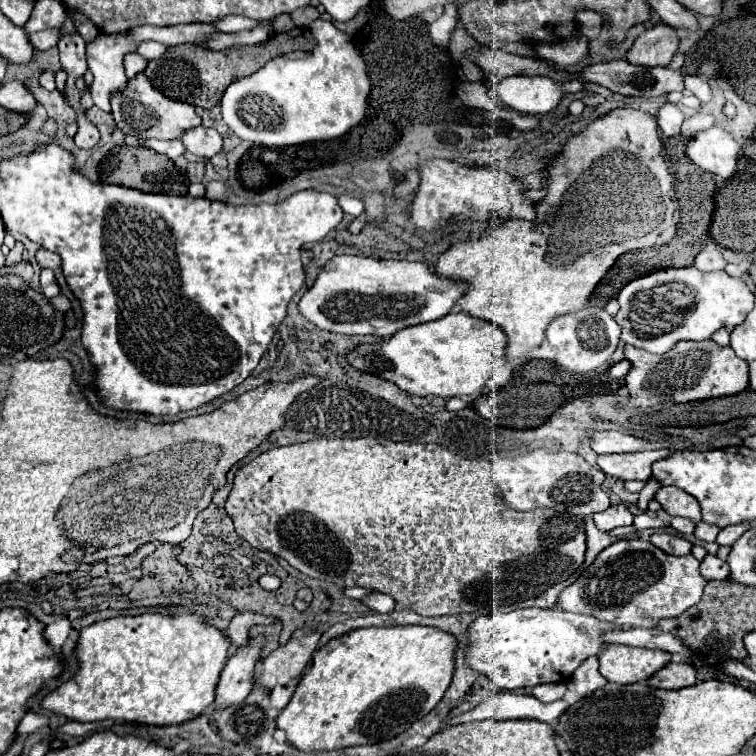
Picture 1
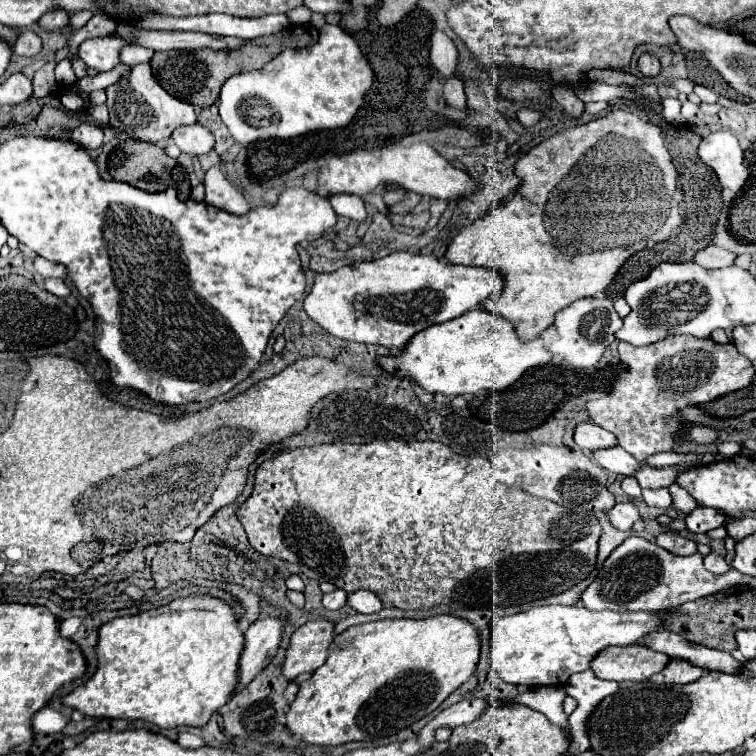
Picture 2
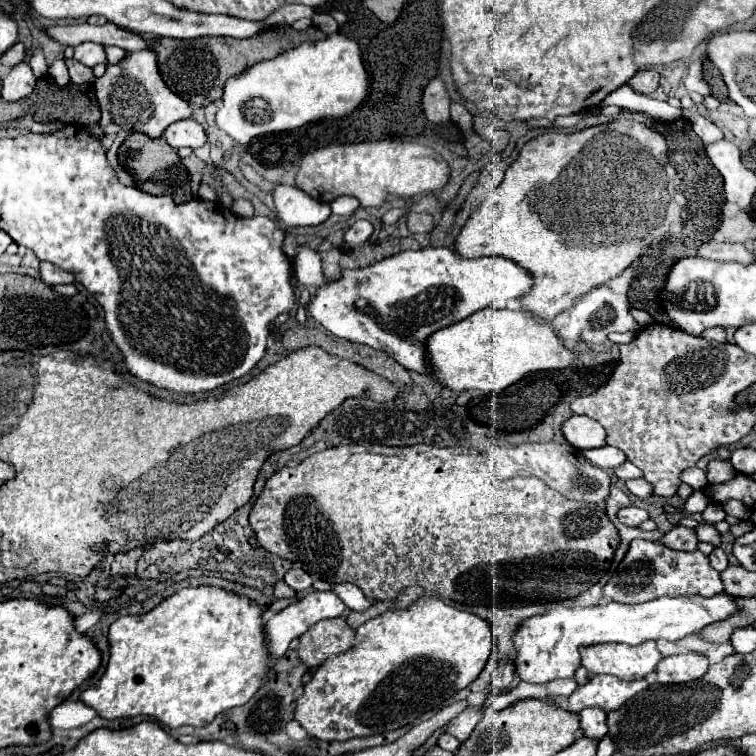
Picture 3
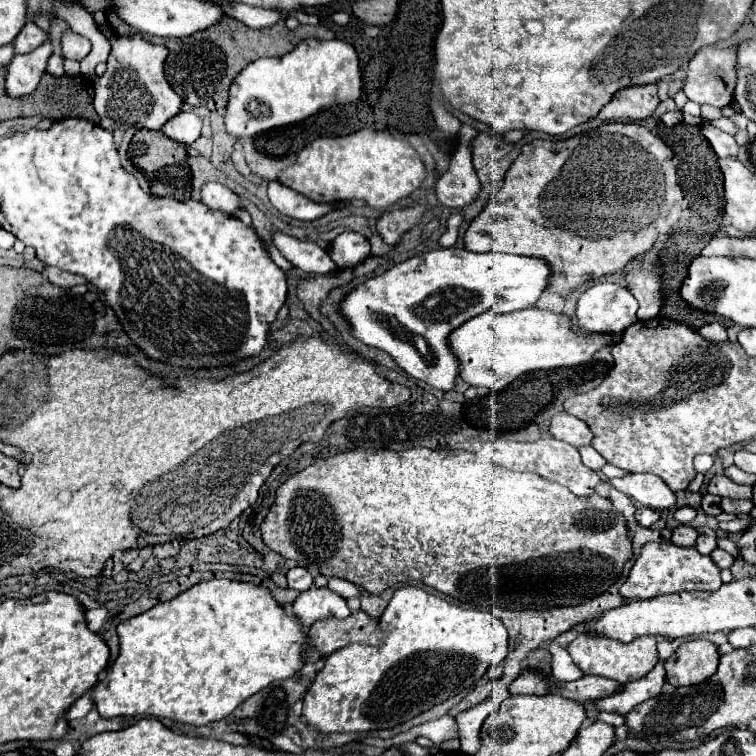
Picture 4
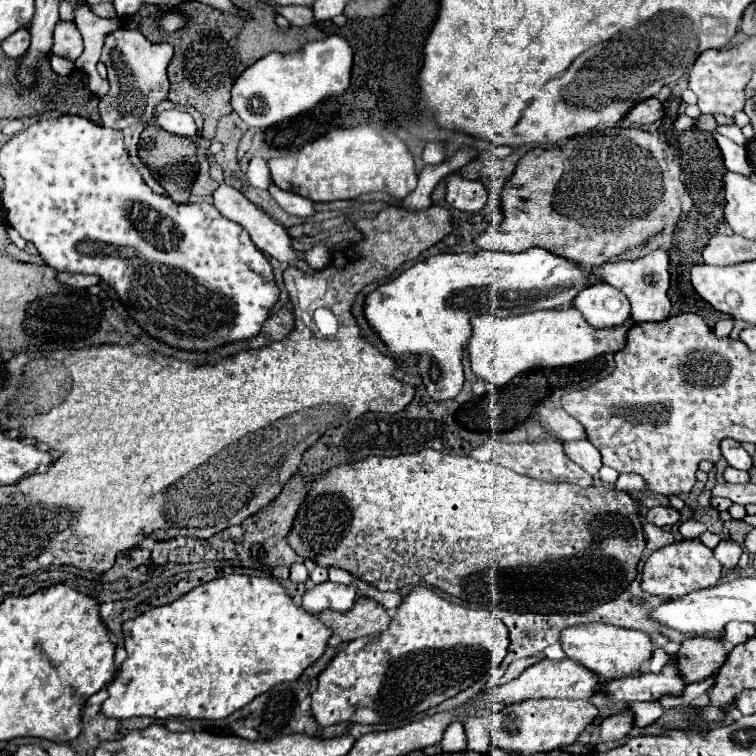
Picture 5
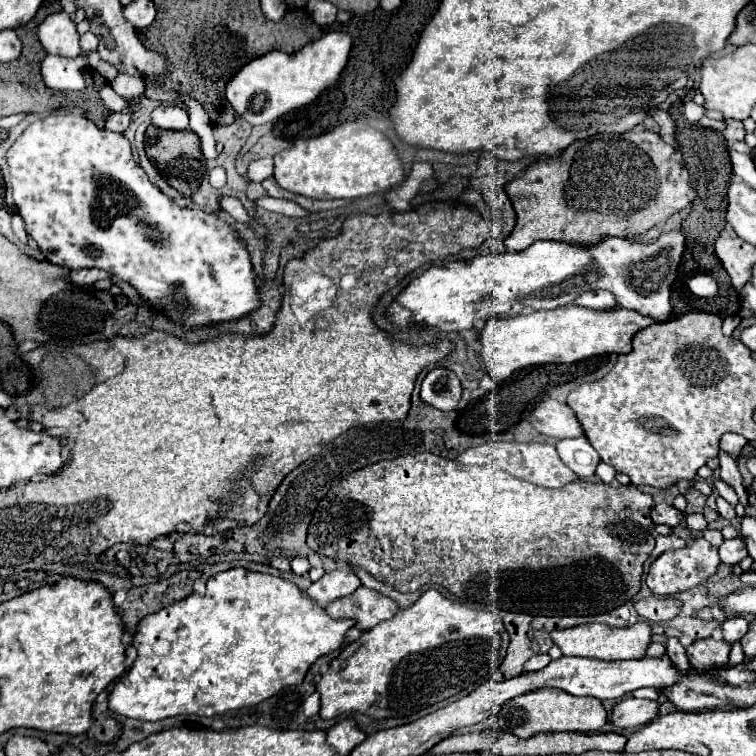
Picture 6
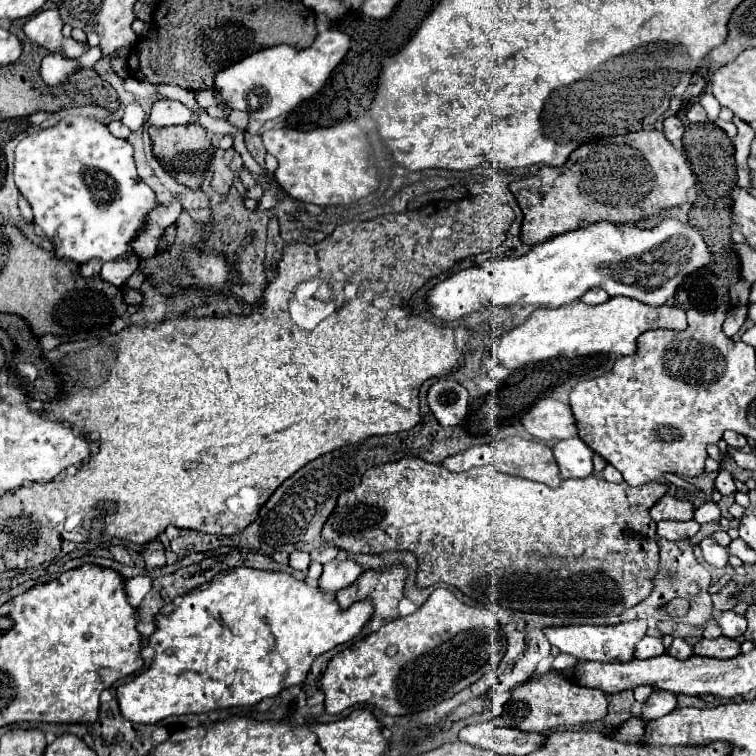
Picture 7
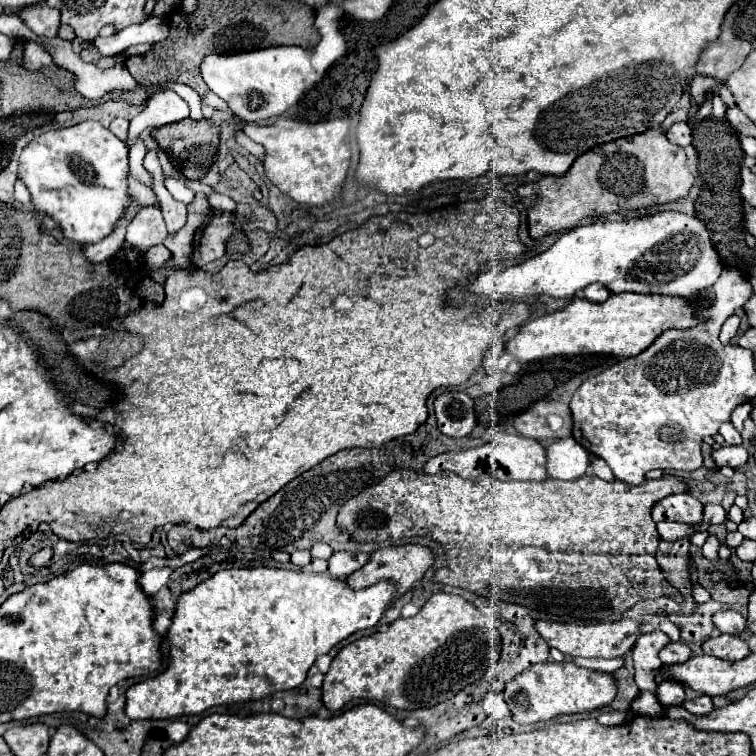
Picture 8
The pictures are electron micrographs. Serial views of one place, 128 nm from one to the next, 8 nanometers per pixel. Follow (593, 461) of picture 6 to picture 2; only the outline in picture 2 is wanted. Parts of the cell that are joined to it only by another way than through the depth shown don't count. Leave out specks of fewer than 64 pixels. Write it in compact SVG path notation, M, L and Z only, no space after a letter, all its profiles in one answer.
M614 446L608 450L596 450L594 452L596 462L604 468L610 470L614 474L622 474L622 476L632 476L638 468L642 468L640 462L636 462L624 448Z

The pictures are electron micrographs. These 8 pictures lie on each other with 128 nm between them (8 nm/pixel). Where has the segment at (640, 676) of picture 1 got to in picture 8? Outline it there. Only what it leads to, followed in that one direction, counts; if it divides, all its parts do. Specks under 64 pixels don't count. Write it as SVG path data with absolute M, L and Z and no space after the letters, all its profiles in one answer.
M624 618L618 622L604 622L604 624L560 624L560 622L552 622L552 620L536 620L536 630L540 632L540 636L546 640L546 644L550 648L558 648L562 654L572 656L572 658L616 658L616 656L624 656L636 642L636 634L638 634L638 622L634 622L632 618Z

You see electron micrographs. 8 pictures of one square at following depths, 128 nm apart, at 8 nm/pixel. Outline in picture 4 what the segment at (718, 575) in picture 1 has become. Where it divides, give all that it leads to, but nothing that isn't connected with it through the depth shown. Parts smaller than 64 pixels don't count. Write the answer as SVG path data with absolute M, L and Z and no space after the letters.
M716 548L710 556L712 556L712 560L716 562L718 568L730 568L730 566L734 564L734 560L736 560L732 554L728 554L728 552L722 550L722 548Z

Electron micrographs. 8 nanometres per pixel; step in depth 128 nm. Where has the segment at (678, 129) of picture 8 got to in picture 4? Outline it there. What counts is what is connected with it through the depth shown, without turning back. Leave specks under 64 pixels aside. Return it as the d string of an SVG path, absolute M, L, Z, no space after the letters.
M648 84L648 86L630 86L630 88L622 88L620 92L616 92L616 96L612 98L610 104L606 104L598 118L600 120L628 120L628 122L640 122L650 118L656 108L658 108L660 100L656 94L656 84Z

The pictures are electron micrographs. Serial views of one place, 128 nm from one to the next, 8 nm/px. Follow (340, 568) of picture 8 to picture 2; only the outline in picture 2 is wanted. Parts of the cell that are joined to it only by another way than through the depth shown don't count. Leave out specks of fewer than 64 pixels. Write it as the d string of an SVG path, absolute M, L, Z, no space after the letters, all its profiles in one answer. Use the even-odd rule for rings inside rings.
M334 590L334 592L322 596L322 606L326 610L340 610L344 604L346 604L346 592L344 590ZM262 618L252 622L246 630L244 652L240 658L240 682L238 688L244 688L252 682L252 678L262 672L272 658L276 656L284 628L290 624L290 618Z

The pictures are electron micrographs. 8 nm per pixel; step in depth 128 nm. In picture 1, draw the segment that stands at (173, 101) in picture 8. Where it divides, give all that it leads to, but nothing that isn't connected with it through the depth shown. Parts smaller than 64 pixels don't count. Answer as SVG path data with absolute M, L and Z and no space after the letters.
M190 128L188 132L182 134L182 144L188 152L200 156L200 158L210 158L222 150L222 136L214 128Z

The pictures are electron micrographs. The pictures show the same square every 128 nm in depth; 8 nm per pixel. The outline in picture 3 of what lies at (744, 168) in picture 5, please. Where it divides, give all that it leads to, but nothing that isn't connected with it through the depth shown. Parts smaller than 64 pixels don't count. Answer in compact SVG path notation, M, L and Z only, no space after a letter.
M700 116L694 118L692 130L702 138L704 146L714 144L714 140L724 140L724 132L722 132L716 124L712 124L710 120L704 120L704 118L700 118Z

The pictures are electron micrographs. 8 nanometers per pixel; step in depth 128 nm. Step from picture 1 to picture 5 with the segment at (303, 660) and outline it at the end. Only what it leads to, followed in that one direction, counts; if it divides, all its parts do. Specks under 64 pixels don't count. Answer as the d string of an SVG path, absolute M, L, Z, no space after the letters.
M358 596L356 604L348 612L324 610L318 614L318 618L326 626L330 626L334 634L340 636L344 642L384 632L392 620L382 604L366 596Z

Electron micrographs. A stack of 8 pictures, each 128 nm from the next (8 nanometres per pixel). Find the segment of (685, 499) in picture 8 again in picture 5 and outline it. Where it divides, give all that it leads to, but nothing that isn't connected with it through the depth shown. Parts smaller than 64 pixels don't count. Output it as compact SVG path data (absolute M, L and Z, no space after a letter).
M656 506L656 508L648 510L646 518L654 526L674 526L678 522L678 518L680 518L680 512L674 510L672 506Z

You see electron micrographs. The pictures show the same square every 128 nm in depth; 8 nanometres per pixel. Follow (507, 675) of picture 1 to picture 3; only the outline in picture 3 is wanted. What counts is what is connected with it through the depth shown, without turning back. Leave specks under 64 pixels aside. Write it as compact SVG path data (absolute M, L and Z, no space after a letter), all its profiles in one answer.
M720 592L712 598L660 598L644 604L618 604L608 602L592 608L566 608L558 606L546 614L528 618L514 634L518 656L514 668L524 682L548 682L556 678L572 678L574 670L580 668L580 646L620 642L620 644L642 644L644 640L670 640L676 642L684 636L704 630L708 624L728 620L740 612L740 596Z

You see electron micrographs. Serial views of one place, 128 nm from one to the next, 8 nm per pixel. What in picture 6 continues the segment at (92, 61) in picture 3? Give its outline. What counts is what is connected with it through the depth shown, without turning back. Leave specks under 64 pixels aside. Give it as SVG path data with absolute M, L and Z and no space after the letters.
M66 12L50 14L36 26L36 36L48 54L58 56L78 56L80 44L76 34L76 24Z

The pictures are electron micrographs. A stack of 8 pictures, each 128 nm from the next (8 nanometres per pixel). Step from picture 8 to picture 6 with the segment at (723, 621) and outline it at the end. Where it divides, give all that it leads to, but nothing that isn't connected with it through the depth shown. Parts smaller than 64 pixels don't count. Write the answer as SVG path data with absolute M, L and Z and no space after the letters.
M732 616L732 620L722 622L722 630L724 630L724 640L734 644L734 642L740 642L740 638L746 634L748 622L742 616Z

